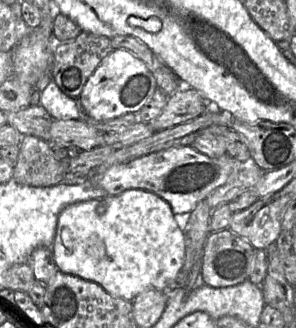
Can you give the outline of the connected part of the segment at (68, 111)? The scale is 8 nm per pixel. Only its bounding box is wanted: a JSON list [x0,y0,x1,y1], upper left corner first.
[39,79,82,120]

